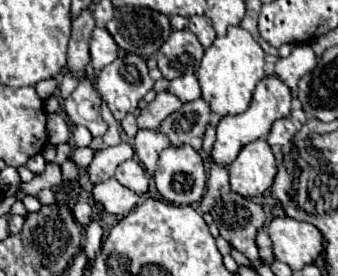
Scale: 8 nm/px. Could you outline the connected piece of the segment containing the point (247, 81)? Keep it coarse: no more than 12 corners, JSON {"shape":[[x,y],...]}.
{"shape":[[240,26],[216,38],[196,76],[218,116],[242,114],[264,50]]}

